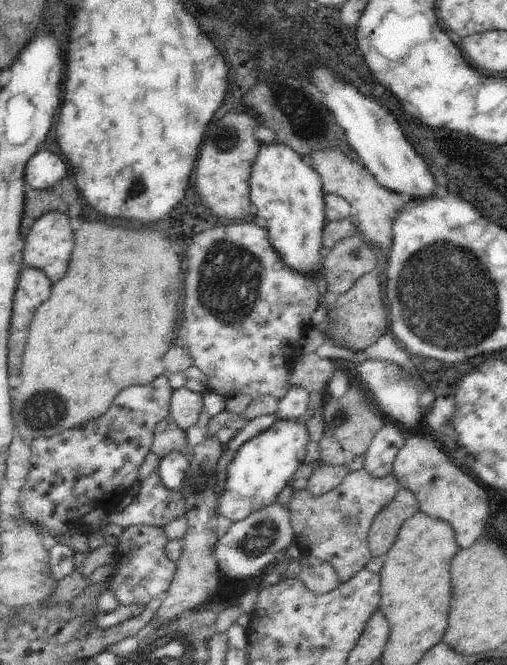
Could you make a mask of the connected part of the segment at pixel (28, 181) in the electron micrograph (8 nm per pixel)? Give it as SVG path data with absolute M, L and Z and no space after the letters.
M39 149L25 166L24 180L27 188L38 190L57 189L66 174L66 164L56 153Z

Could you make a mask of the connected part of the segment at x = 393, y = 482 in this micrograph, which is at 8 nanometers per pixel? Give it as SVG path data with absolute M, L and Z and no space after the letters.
M364 467L350 471L334 490L322 496L312 496L308 489L292 495L291 523L295 544L303 554L319 557L333 564L341 583L350 580L368 564L371 552L367 536L374 517L382 510L402 486L392 472L384 478L370 478Z

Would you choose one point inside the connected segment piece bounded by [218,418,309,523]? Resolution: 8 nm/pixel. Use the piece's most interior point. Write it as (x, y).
(262, 468)

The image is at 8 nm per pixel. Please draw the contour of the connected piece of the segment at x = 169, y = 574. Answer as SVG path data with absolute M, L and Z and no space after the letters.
M132 525L122 531L120 543L116 549L115 562L118 564L118 572L109 584L109 590L119 604L145 606L170 588L176 570L176 562L168 560L164 552L170 539L163 527Z

